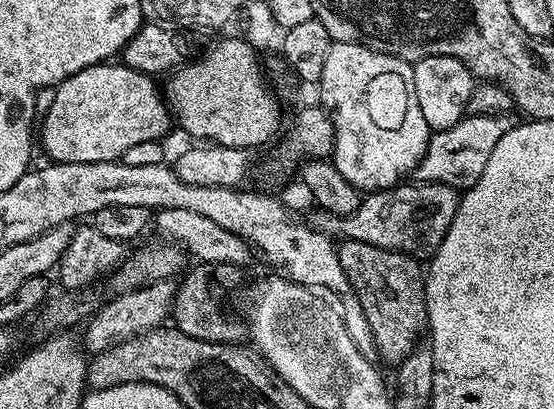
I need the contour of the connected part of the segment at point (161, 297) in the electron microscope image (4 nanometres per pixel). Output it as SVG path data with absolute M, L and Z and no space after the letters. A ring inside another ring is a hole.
M172 280L153 281L137 289L118 292L94 315L85 329L83 345L90 354L102 353L132 337L162 328L173 312L175 285Z

